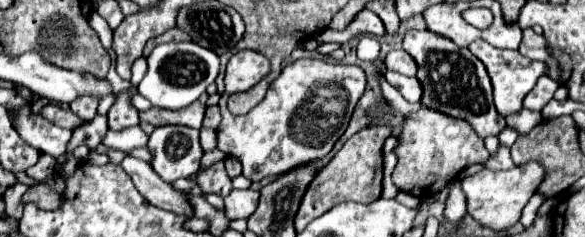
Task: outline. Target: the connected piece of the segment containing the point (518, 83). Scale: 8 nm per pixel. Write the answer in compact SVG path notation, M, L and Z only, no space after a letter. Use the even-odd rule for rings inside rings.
M478 39L468 47L488 69L488 75L494 83L494 105L502 117L508 117L512 113L518 113L522 109L522 99L528 95L528 91L536 85L538 77L544 75L546 65L542 61L530 61L520 51L510 49L496 49L490 43Z

